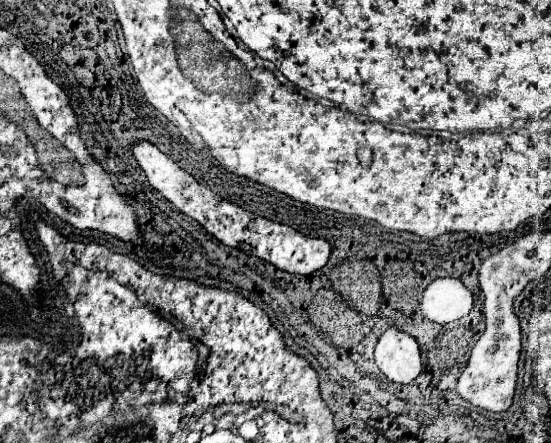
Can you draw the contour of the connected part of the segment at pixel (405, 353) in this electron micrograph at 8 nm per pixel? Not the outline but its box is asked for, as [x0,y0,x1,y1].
[374,328,422,384]

